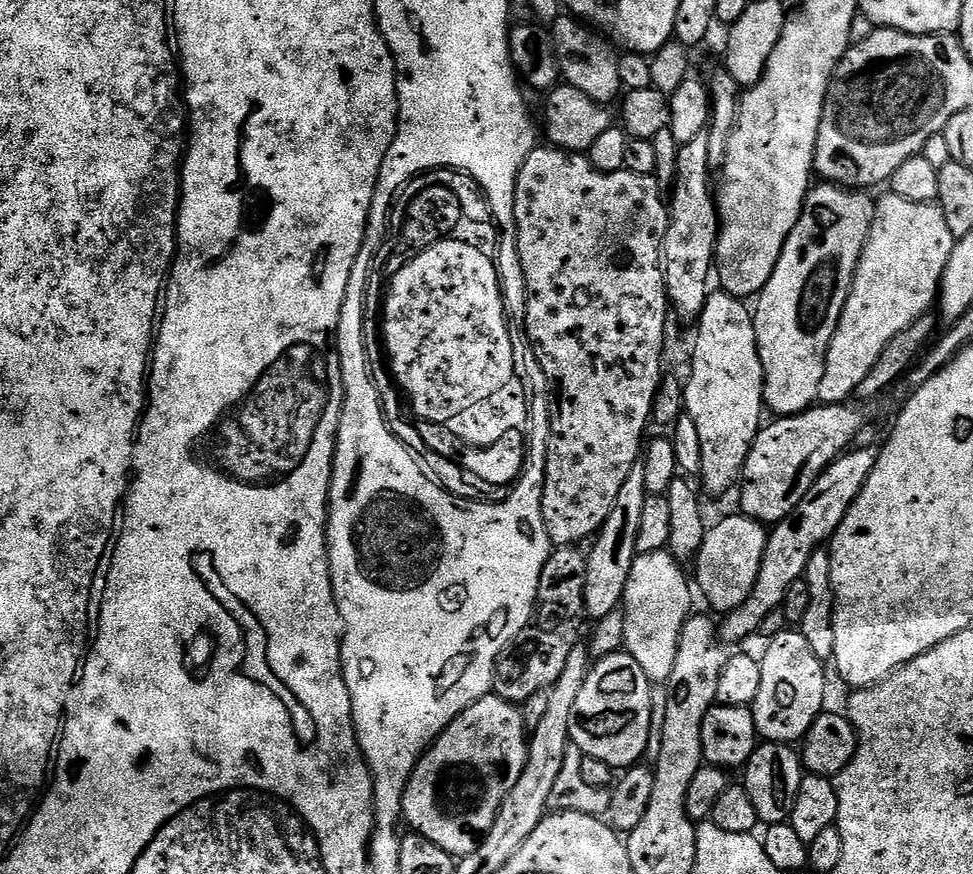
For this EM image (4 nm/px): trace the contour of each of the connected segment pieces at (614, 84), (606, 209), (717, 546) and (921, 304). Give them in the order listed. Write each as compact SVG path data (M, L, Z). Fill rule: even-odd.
M561 14L550 25L550 35L563 83L574 86L574 90L582 90L582 94L586 94L586 98L590 98L595 104L611 105L611 100L616 95L616 99L621 95L620 56L617 49L601 33L571 14Z
M537 146L526 158L518 174L514 194L514 218L516 219L516 245L518 258L522 262L522 274L528 291L526 302L526 330L532 353L546 374L551 391L556 392L556 413L548 429L548 457L544 471L542 490L543 535L548 535L549 545L557 548L570 548L599 532L600 527L610 518L614 502L622 490L622 482L630 470L641 459L646 444L644 427L652 420L652 407L656 391L662 379L660 355L664 352L664 327L670 320L668 291L664 288L664 266L662 263L662 241L668 233L668 204L666 196L660 193L660 184L655 175L643 176L633 172L598 172L582 152L567 152L555 146Z
M743 514L735 515L718 521L713 528L711 525L705 531L702 550L694 561L695 587L699 595L700 592L704 595L704 600L713 608L713 613L730 613L738 606L742 606L746 598L750 598L750 590L754 590L754 582L758 582L758 574L762 570L766 554L769 529L759 520Z
M885 194L881 200L875 201L875 205L876 212L872 216L868 241L860 255L852 279L852 289L846 298L846 306L842 310L824 361L818 397L821 405L851 401L851 396L855 397L859 393L862 382L866 379L866 374L870 374L874 362L882 358L882 350L886 350L890 338L902 334L902 330L906 330L906 326L910 326L920 316L929 315L928 306L937 303L940 279L957 242L957 237L950 234L950 226L946 226L946 218L939 203L906 202L906 198Z

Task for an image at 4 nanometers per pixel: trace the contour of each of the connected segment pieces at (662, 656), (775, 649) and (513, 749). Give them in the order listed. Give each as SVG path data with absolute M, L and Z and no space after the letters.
M667 550L639 554L634 566L630 566L630 578L626 582L622 601L623 647L653 682L666 682L670 678L674 670L674 658L678 658L678 642L684 623L693 611L694 588L689 573L687 576L680 568L683 568L681 561L675 560Z
M799 630L779 632L767 643L768 649L759 657L762 682L758 698L750 707L757 733L765 741L792 746L803 741L812 723L825 711L824 691L828 688L824 681L825 665L810 650L810 642Z
M489 694L480 700L475 700L461 716L457 716L456 719L450 722L448 729L431 744L428 751L421 756L416 764L416 768L412 772L412 777L408 780L408 785L404 791L404 811L402 816L406 821L407 827L409 824L409 826L412 827L409 829L411 829L415 835L425 836L430 842L434 842L434 846L442 846L442 850L446 850L454 858L470 854L480 845L480 841L484 838L484 833L490 830L490 826L494 826L494 818L498 814L498 810L502 806L506 794L510 794L510 790L514 790L518 778L522 778L522 770L526 766L526 758L528 757L529 739L529 733L524 726L523 711L521 711L517 705L506 702L495 694Z

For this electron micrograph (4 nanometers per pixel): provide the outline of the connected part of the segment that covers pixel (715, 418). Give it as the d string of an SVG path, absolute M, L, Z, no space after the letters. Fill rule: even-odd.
M716 290L711 293L695 325L696 345L692 348L692 373L684 384L684 407L686 414L694 418L698 426L698 439L702 441L702 466L699 483L704 483L703 491L728 492L737 487L744 471L744 463L752 449L754 438L762 427L760 415L765 415L764 371L756 345L756 331L752 321L753 313L743 299L732 296L726 291Z

